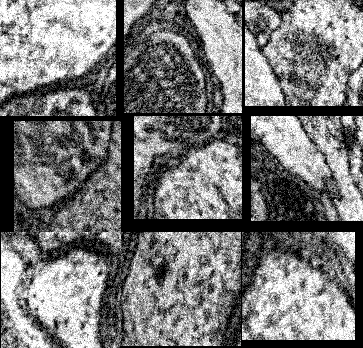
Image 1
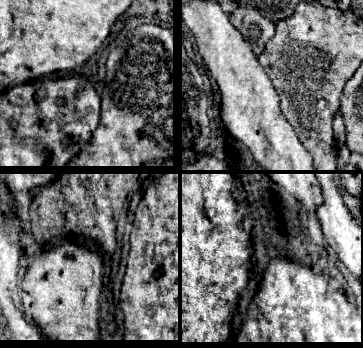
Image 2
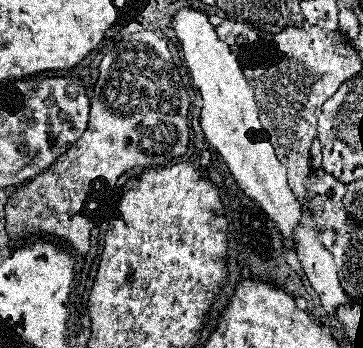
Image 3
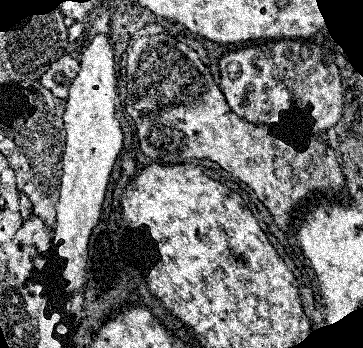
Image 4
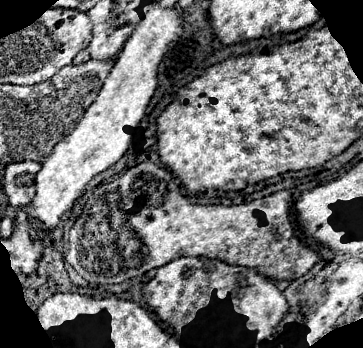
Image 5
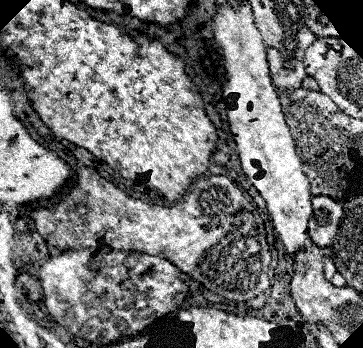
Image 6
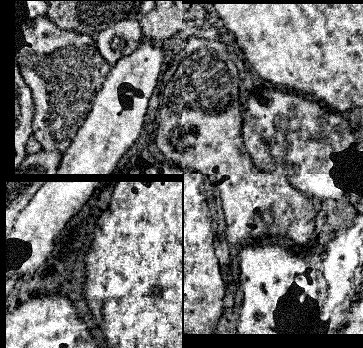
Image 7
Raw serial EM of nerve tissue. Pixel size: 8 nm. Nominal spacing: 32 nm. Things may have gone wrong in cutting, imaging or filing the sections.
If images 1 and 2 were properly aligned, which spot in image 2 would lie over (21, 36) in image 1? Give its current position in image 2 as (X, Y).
(21, 28)

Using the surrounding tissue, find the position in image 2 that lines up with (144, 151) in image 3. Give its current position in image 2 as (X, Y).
(158, 143)

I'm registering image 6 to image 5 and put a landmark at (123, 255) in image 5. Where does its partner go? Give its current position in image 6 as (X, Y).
(217, 266)

